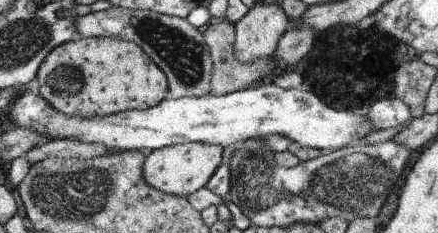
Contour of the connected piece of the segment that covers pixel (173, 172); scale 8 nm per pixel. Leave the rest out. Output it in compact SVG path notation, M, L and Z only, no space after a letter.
M187 142L156 149L147 153L143 164L144 179L157 191L187 198L191 193L207 185L223 162L223 150L221 146L205 142Z

